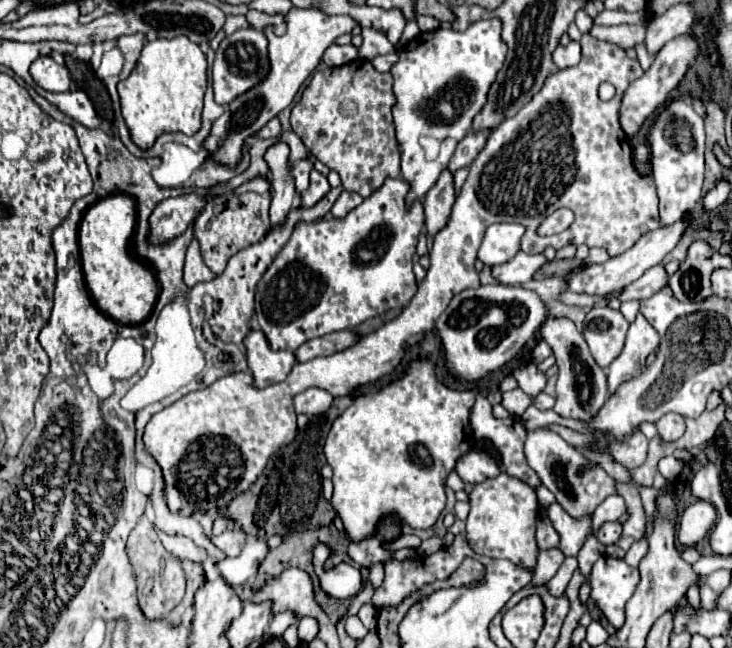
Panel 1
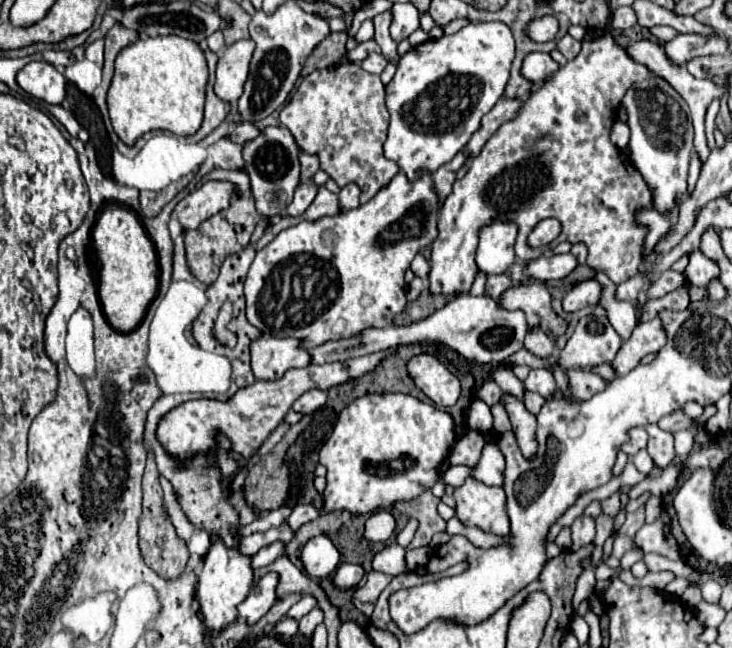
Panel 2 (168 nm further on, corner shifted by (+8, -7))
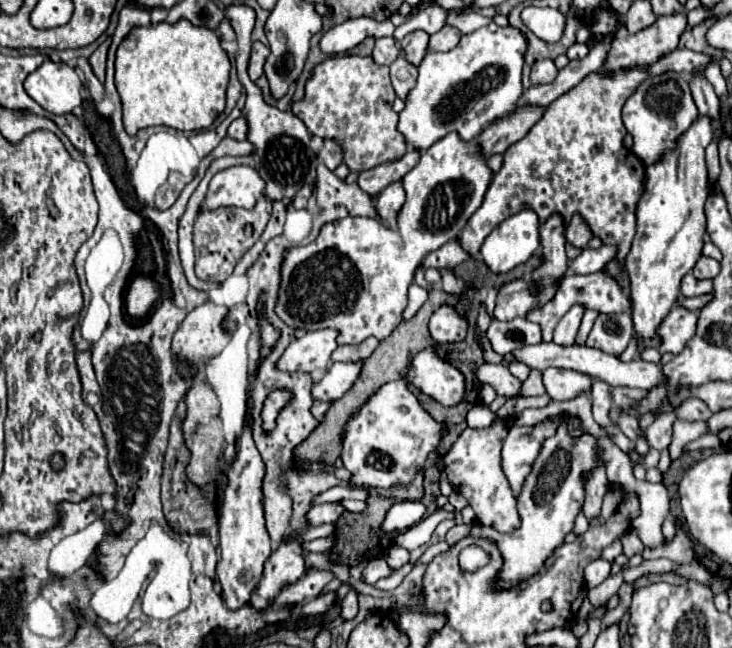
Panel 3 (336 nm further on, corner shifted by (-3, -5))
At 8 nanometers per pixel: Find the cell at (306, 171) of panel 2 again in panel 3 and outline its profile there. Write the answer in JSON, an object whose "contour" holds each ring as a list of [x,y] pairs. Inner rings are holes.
{"contour":[[[325,139],[325,147],[319,151],[319,157],[327,169],[335,171],[343,163],[343,149],[335,139]]]}

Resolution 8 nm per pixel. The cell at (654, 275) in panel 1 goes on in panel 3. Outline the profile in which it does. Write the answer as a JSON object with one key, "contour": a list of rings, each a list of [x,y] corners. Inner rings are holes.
{"contour":[[[687,273],[681,281],[681,293],[685,297],[699,297],[705,293],[713,291],[713,281],[711,279],[695,279],[693,273]]]}

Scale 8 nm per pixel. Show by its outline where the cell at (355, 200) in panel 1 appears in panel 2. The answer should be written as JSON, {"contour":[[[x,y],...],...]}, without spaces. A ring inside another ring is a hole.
{"contour":[[[346,185],[340,193],[338,193],[338,199],[340,199],[340,209],[342,211],[348,211],[348,209],[356,209],[360,203],[358,203],[358,195],[360,195],[360,189],[356,185]]]}

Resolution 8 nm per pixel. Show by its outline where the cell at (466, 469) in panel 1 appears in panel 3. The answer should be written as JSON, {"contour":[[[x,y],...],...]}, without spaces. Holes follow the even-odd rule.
{"contour":[[[547,421],[533,427],[511,427],[503,445],[503,471],[515,495],[519,495],[519,489],[523,489],[527,473],[531,473],[531,461],[535,461],[539,455],[543,437],[551,437],[551,433],[555,433],[555,425],[547,425]]]}

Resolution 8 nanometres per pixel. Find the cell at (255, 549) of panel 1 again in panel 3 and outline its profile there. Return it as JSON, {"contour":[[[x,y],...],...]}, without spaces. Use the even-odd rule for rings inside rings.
{"contour":[[[329,535],[329,537],[323,537],[323,539],[315,539],[315,541],[309,541],[307,545],[303,545],[307,551],[311,553],[329,553],[335,545],[335,535]]]}

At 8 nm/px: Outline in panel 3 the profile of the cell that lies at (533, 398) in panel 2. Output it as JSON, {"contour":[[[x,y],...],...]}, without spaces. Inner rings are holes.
{"contour":[[[533,369],[529,373],[529,377],[521,383],[521,391],[519,397],[539,397],[545,395],[545,387],[543,387],[543,373]]]}

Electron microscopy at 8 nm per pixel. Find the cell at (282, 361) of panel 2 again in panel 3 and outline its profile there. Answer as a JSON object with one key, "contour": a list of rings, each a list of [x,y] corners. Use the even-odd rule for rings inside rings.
{"contour":[[[321,329],[297,337],[285,349],[277,367],[289,373],[315,373],[319,369],[327,369],[331,353],[337,349],[337,335],[339,333],[335,329]]]}

